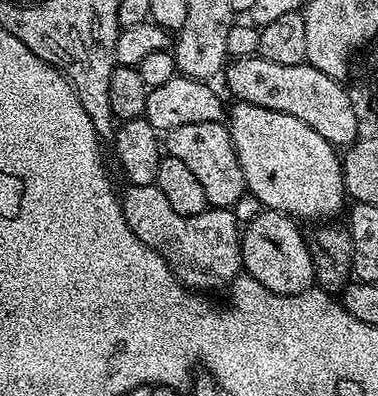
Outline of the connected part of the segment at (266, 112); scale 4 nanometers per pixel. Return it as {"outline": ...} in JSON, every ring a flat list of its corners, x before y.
{"outline":[[237,101,234,106,234,109,230,108,227,113,227,128,239,163,243,167,248,192,254,193,266,210,284,213,293,219,306,217,309,223,317,223,322,219,336,218,333,216,341,208,346,208,347,194,343,157,332,143,323,139,323,135,319,135,311,127,307,127,303,119,295,119,295,115,283,115,279,111,248,105,246,101]]}

